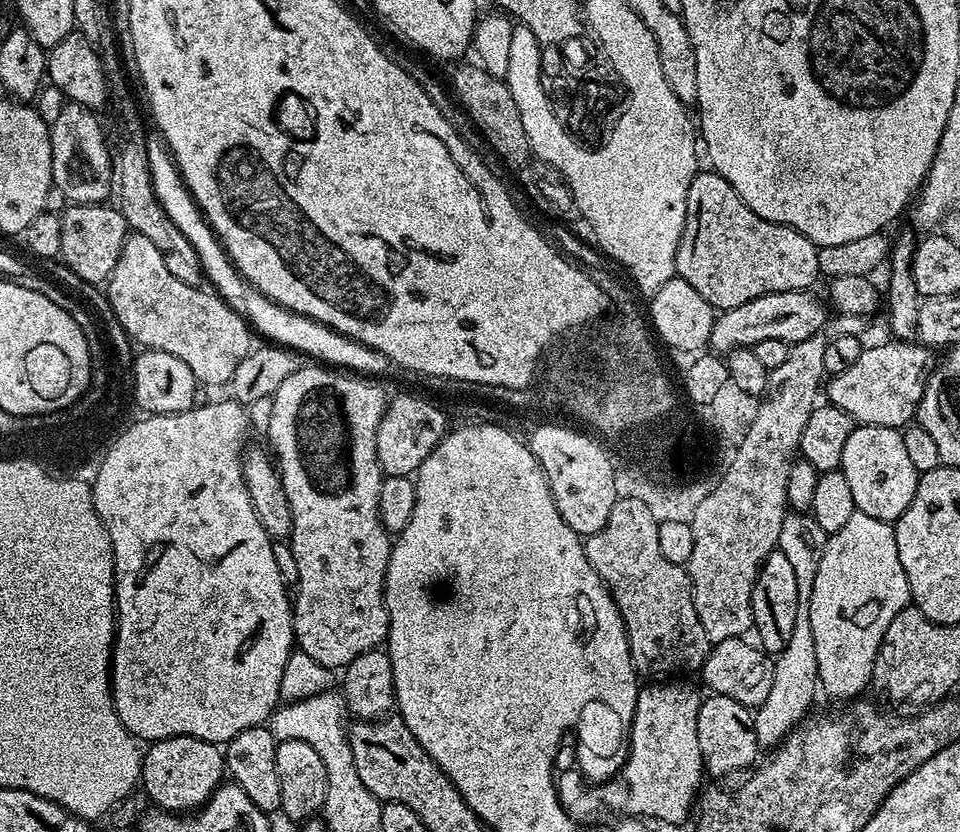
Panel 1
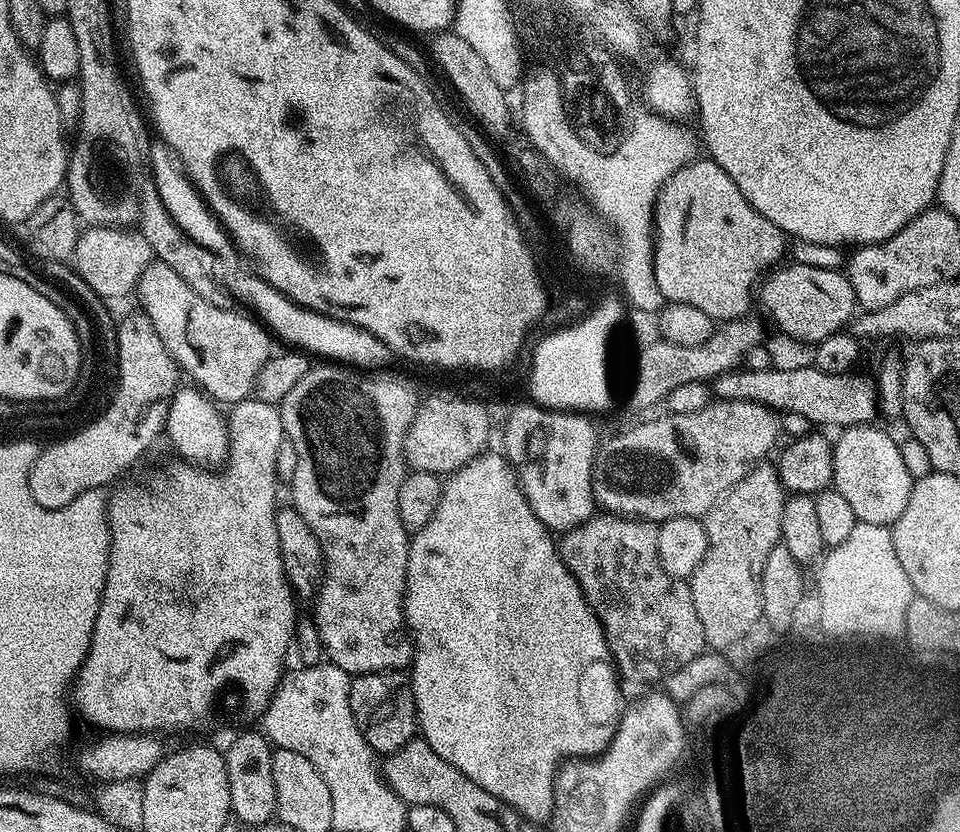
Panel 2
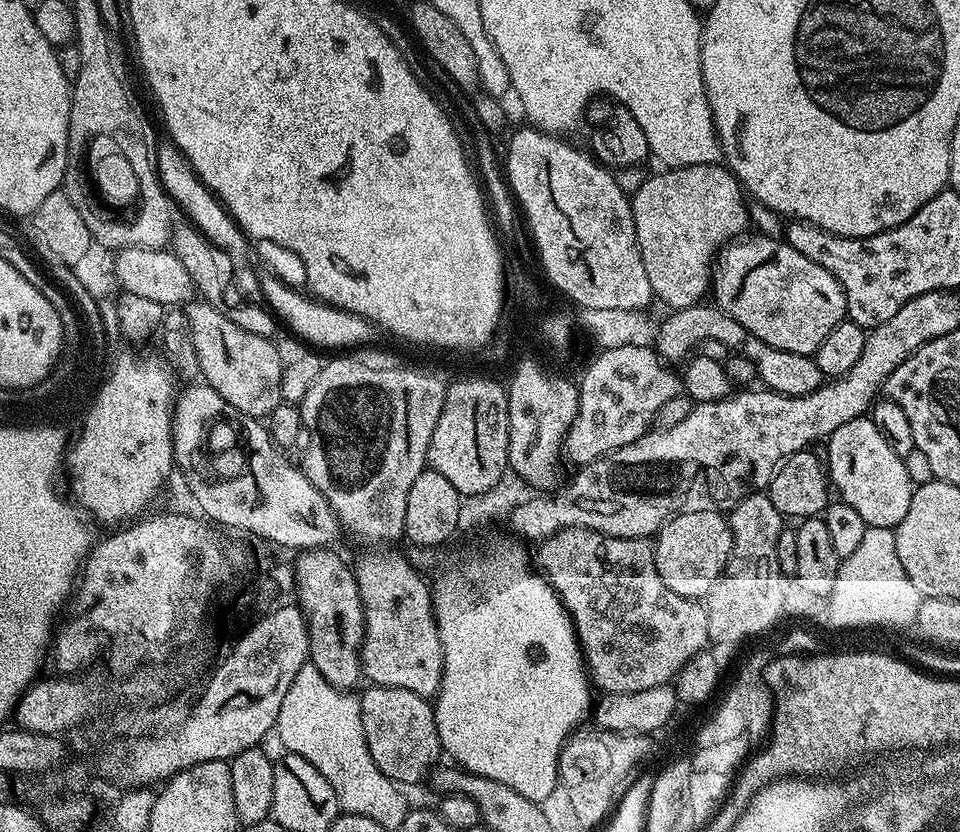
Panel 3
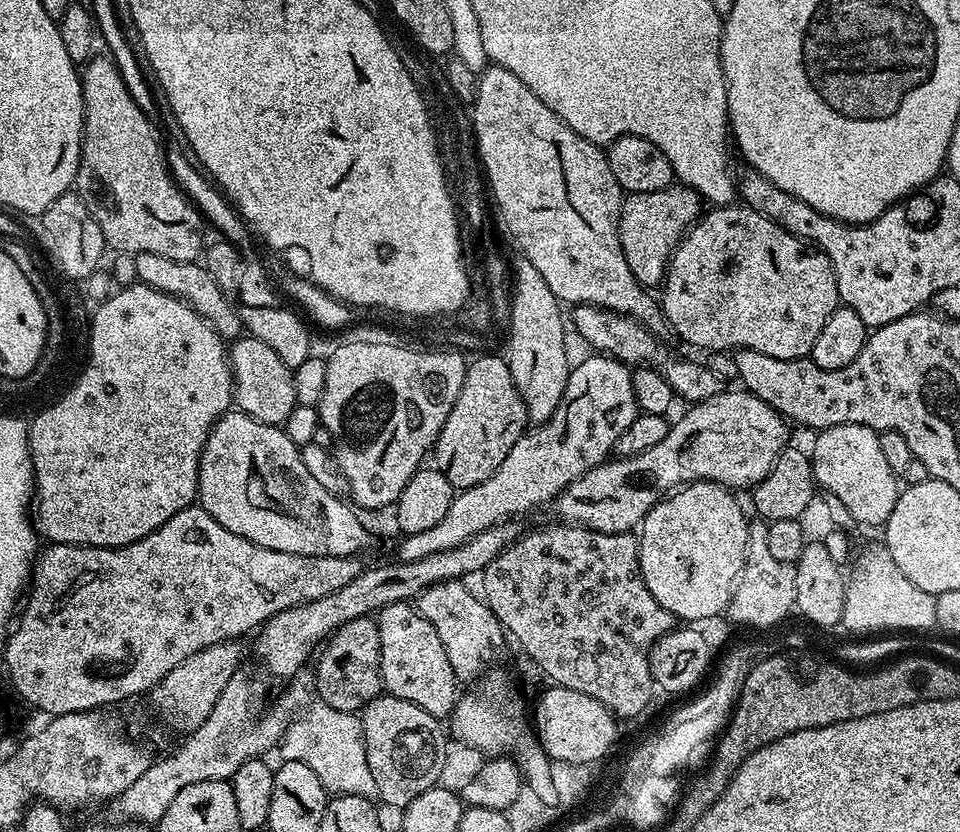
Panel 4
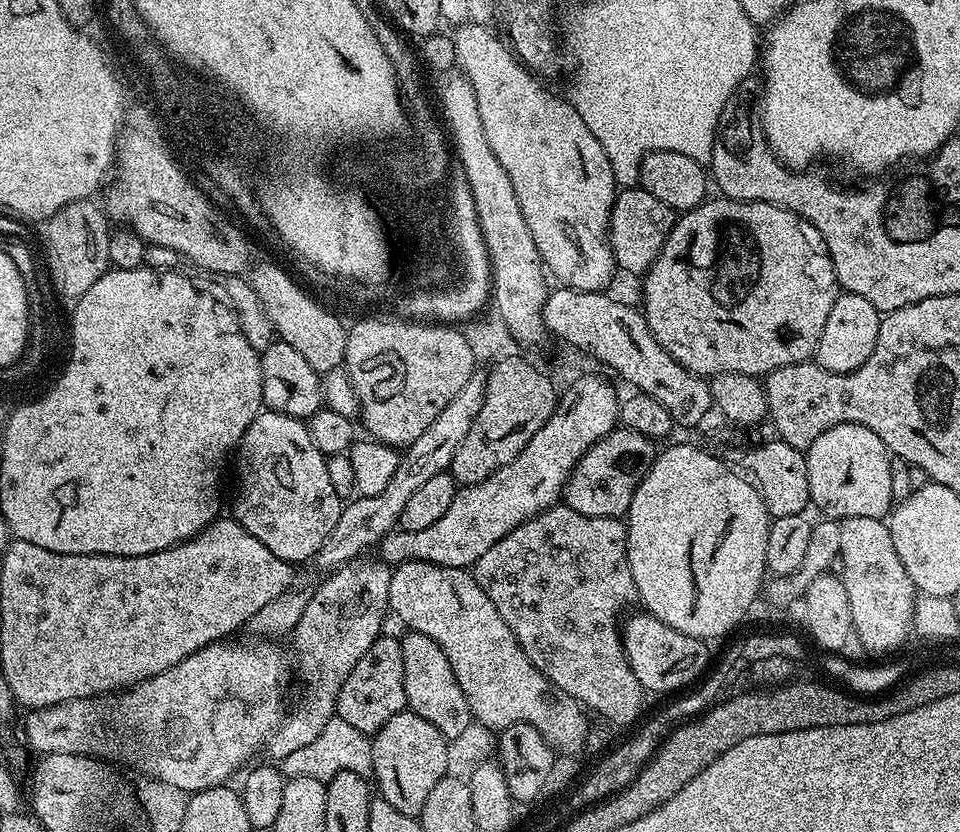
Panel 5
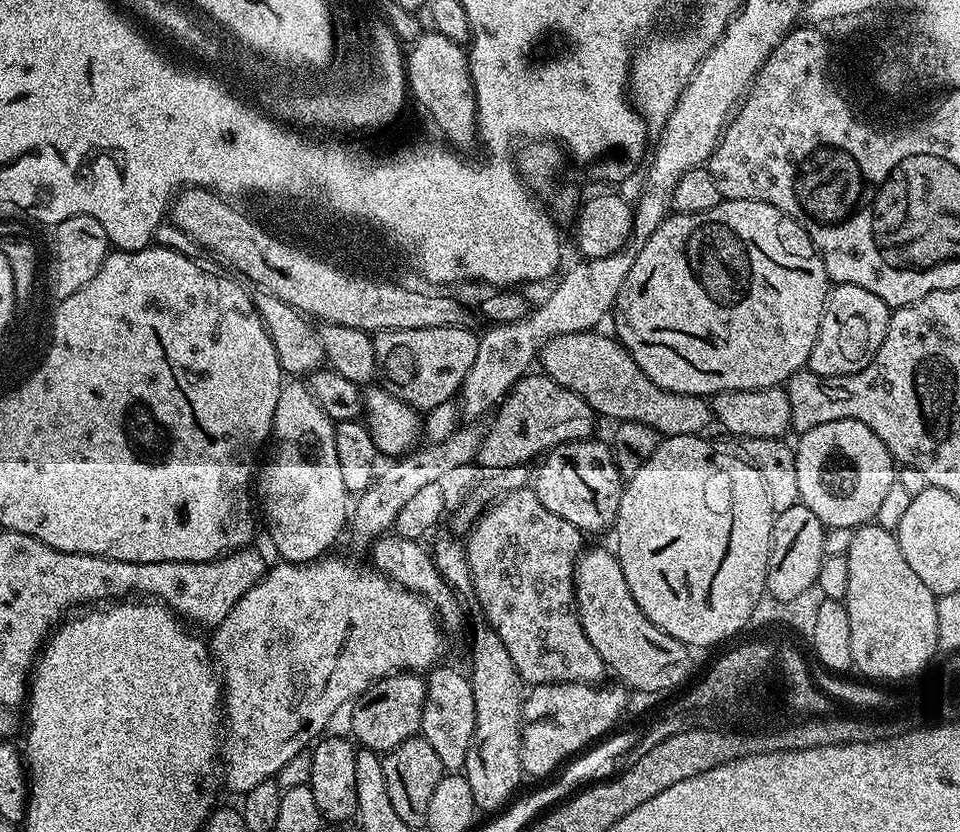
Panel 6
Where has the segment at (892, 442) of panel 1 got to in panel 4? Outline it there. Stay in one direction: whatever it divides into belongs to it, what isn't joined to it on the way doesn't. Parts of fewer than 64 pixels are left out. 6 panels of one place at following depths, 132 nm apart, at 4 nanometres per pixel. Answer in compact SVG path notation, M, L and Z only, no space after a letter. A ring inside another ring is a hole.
M843 424L833 428L825 428L819 433L820 436L810 447L810 459L812 461L812 472L816 475L816 483L824 492L834 494L846 510L850 510L853 521L859 524L876 524L883 526L890 518L890 514L896 505L898 495L898 477L892 473L890 466L886 463L886 457L882 455L882 446L878 433L872 428L861 424Z

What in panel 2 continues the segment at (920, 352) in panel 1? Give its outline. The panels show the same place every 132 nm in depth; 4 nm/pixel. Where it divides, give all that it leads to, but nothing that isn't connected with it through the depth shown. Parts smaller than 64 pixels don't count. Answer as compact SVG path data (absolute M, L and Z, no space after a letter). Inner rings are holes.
M747 366L723 372L711 381L710 387L722 400L749 400L771 408L777 414L789 412L812 424L840 424L841 429L864 426L877 419L876 385L871 379L857 374L822 374L815 366L750 370Z

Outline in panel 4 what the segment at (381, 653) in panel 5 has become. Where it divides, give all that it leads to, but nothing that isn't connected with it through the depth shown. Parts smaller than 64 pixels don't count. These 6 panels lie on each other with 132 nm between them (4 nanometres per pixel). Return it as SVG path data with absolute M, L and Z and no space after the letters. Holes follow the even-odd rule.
M359 616L337 628L323 645L320 661L316 664L316 692L319 703L334 706L334 710L359 713L375 696L381 695L380 639L378 626L372 616Z

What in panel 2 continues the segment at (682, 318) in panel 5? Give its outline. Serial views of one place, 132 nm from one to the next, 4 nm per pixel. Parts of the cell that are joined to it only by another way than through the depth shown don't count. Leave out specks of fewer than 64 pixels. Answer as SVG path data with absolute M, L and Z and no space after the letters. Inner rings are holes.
M795 262L771 269L759 281L758 308L759 304L782 335L801 340L808 346L841 331L851 321L857 307L854 290L843 271L834 268L822 270L818 266L802 266Z

